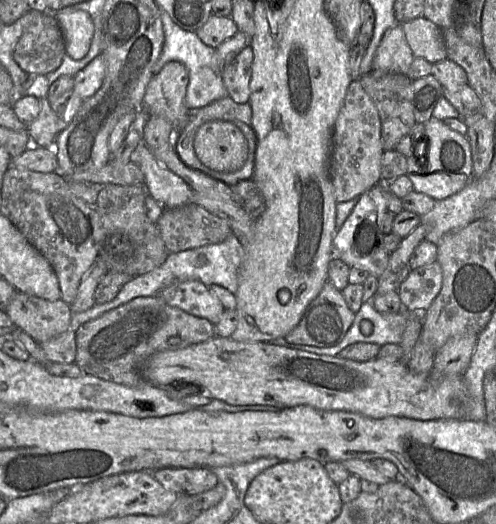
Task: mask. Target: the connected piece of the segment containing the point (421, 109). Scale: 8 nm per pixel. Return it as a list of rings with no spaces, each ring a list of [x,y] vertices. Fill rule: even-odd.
[[[431,74],[412,82],[412,105],[416,123],[425,124],[432,118],[438,101],[444,97],[443,87]]]

